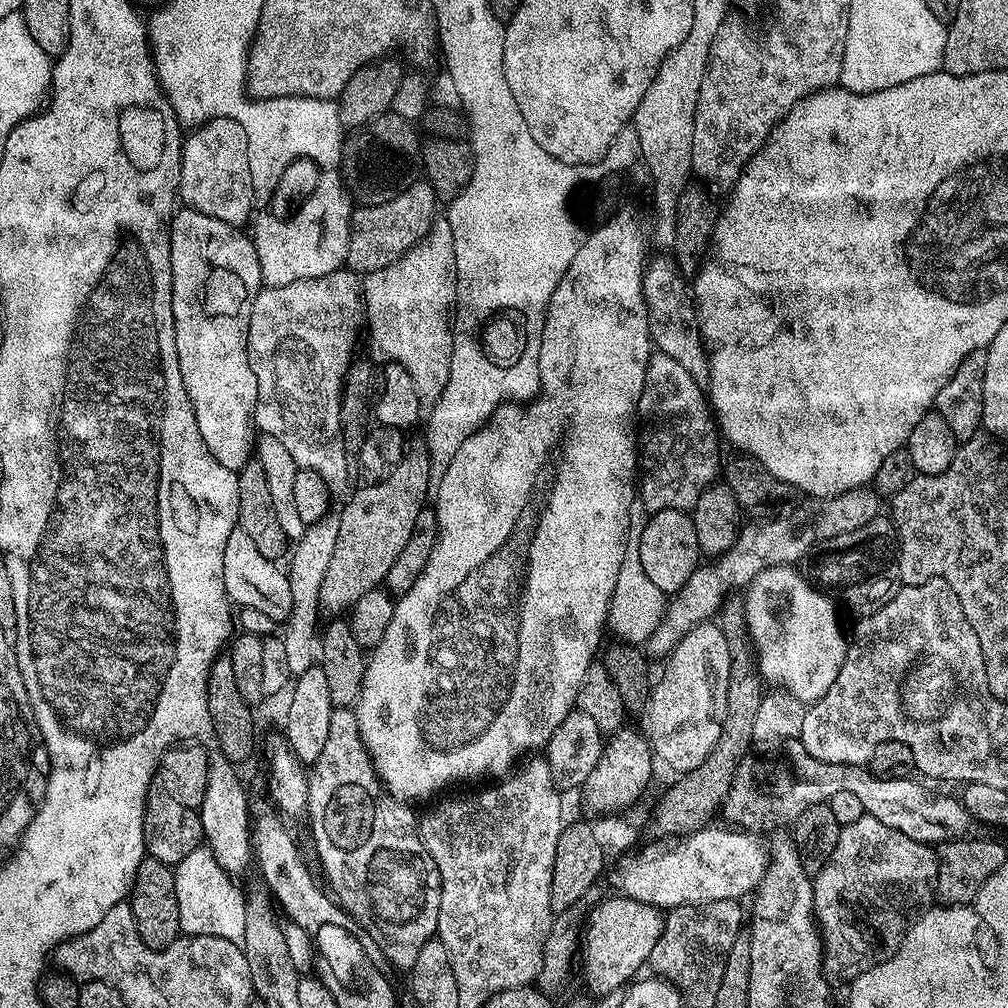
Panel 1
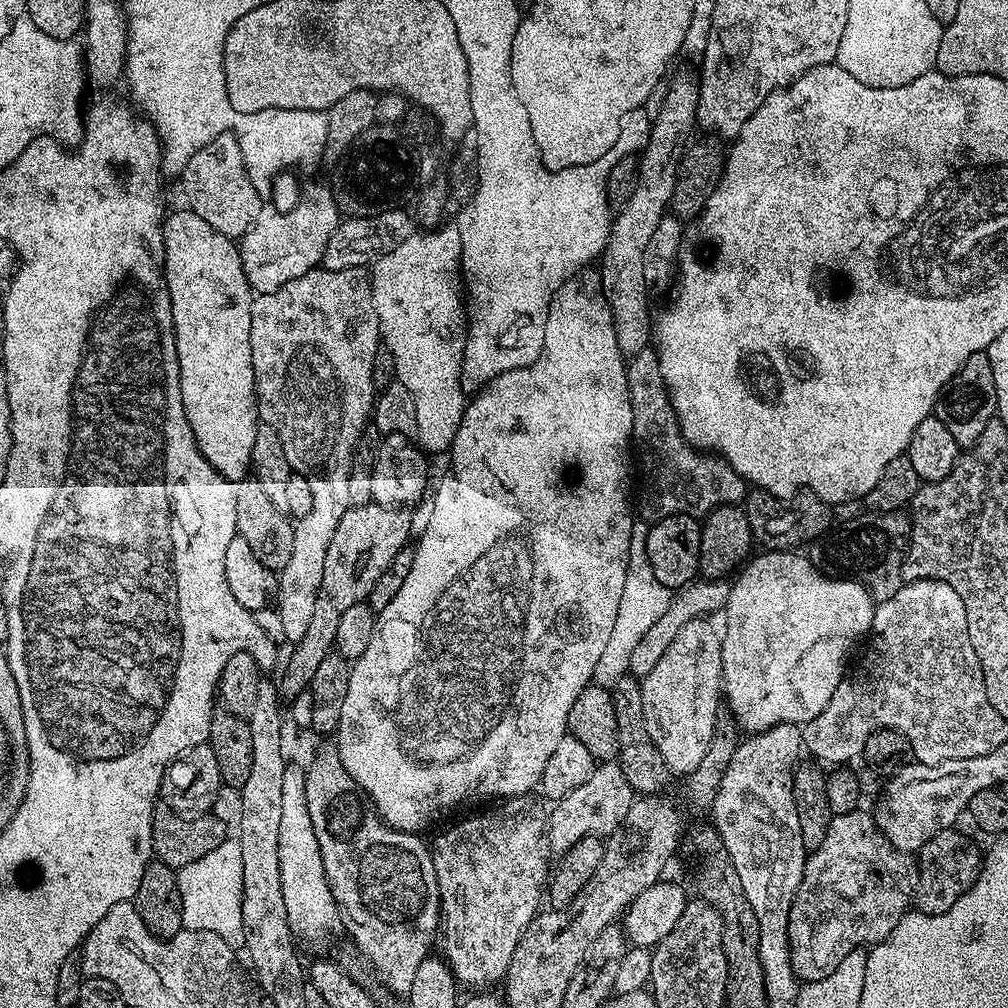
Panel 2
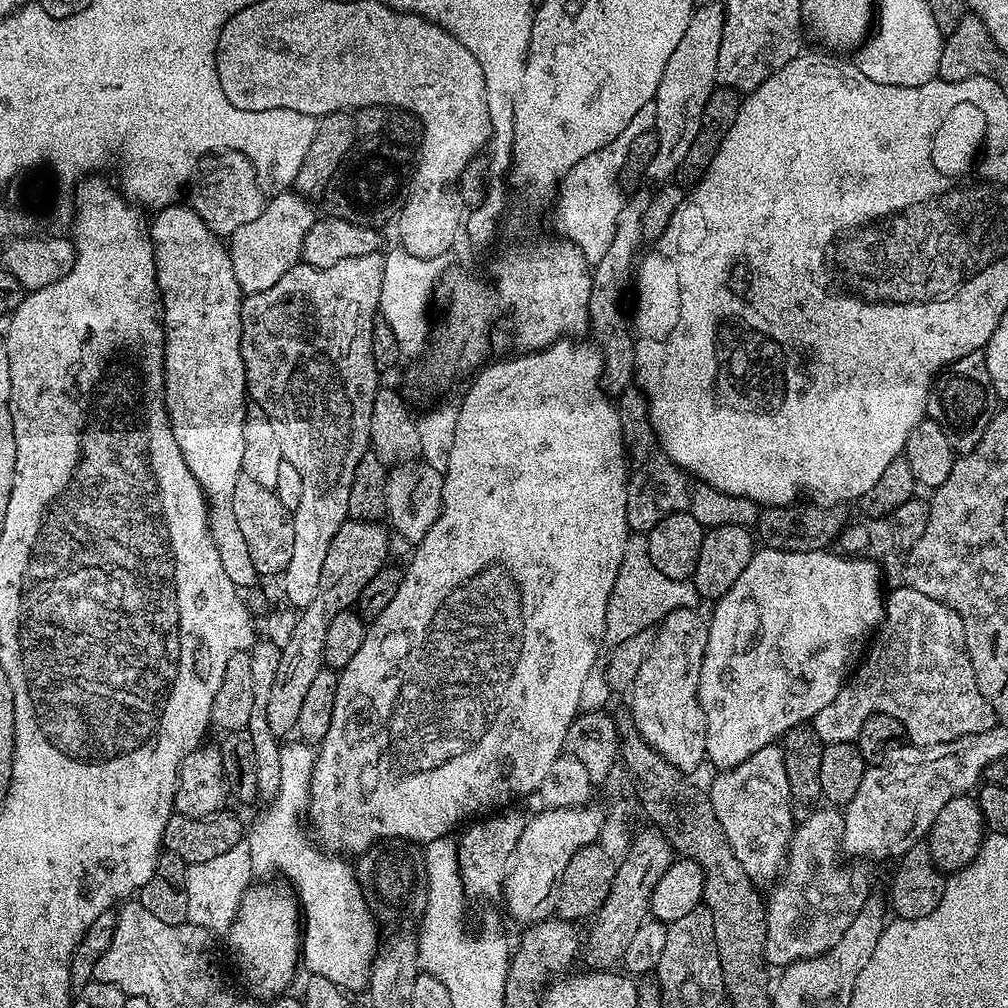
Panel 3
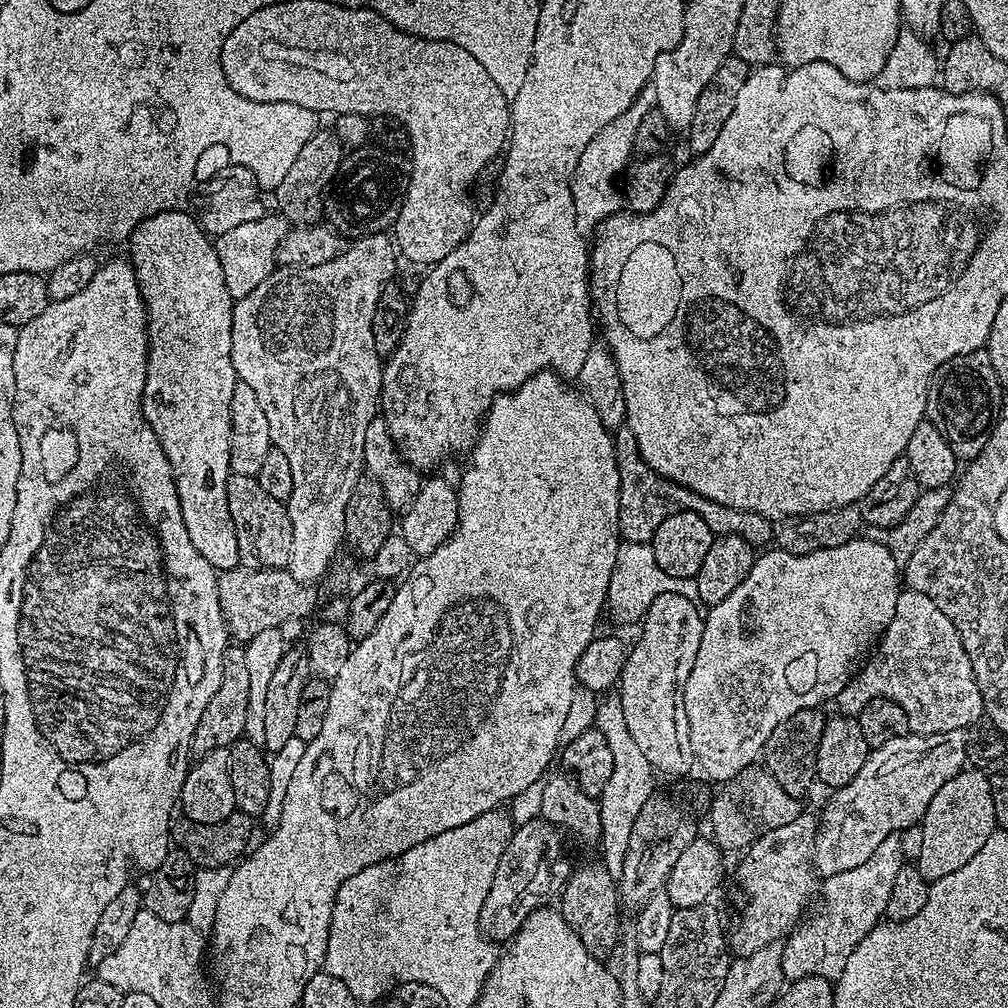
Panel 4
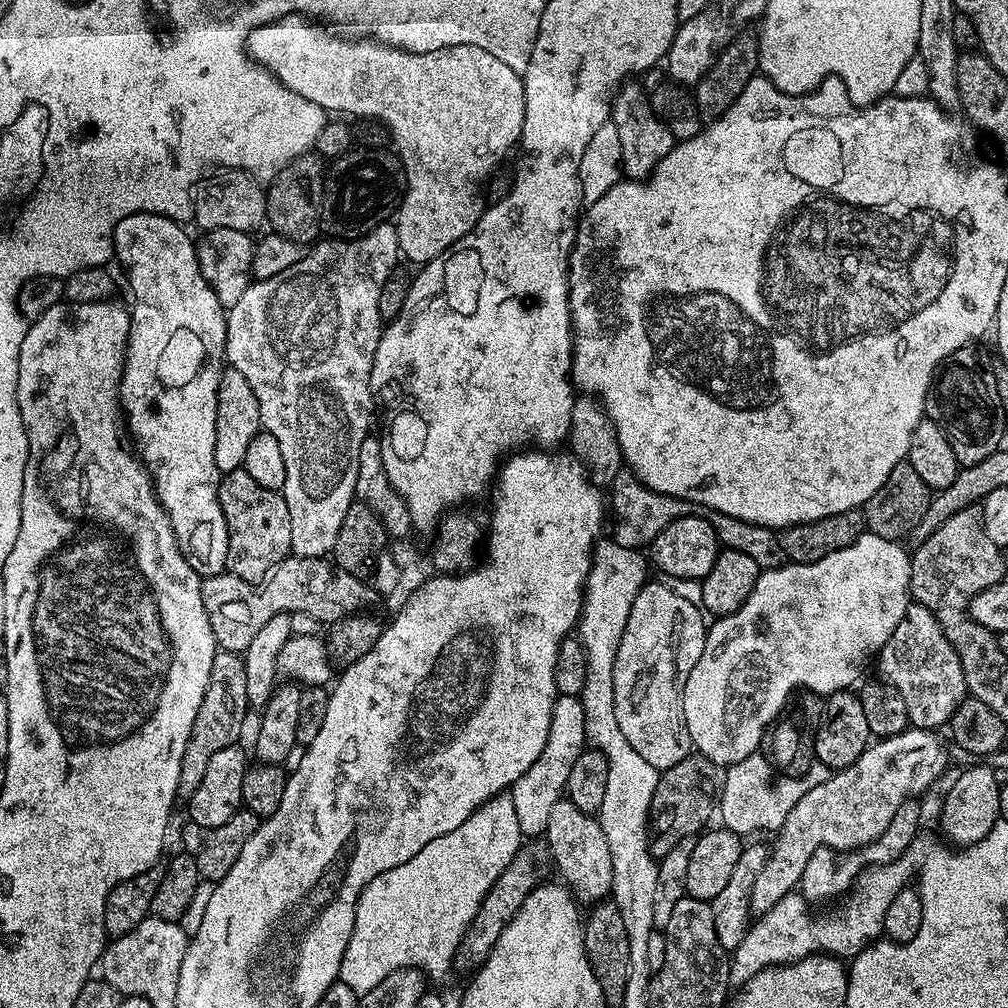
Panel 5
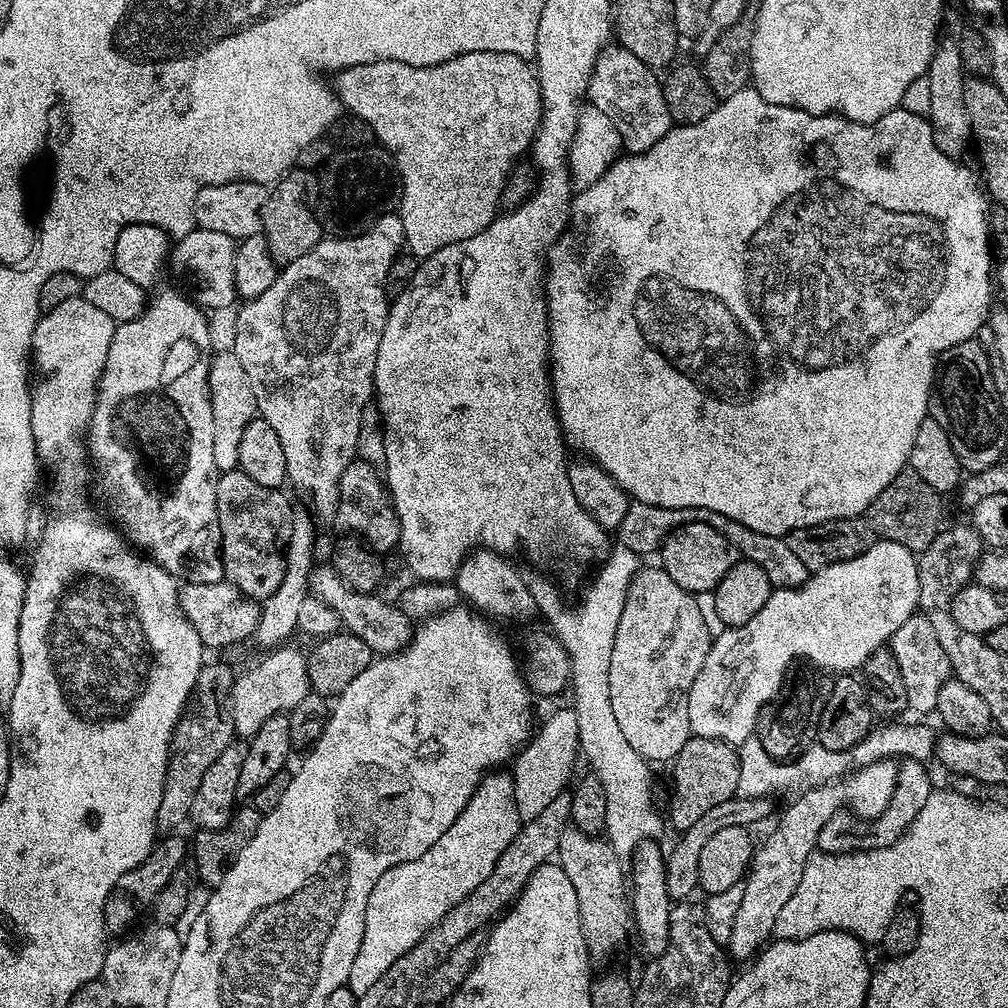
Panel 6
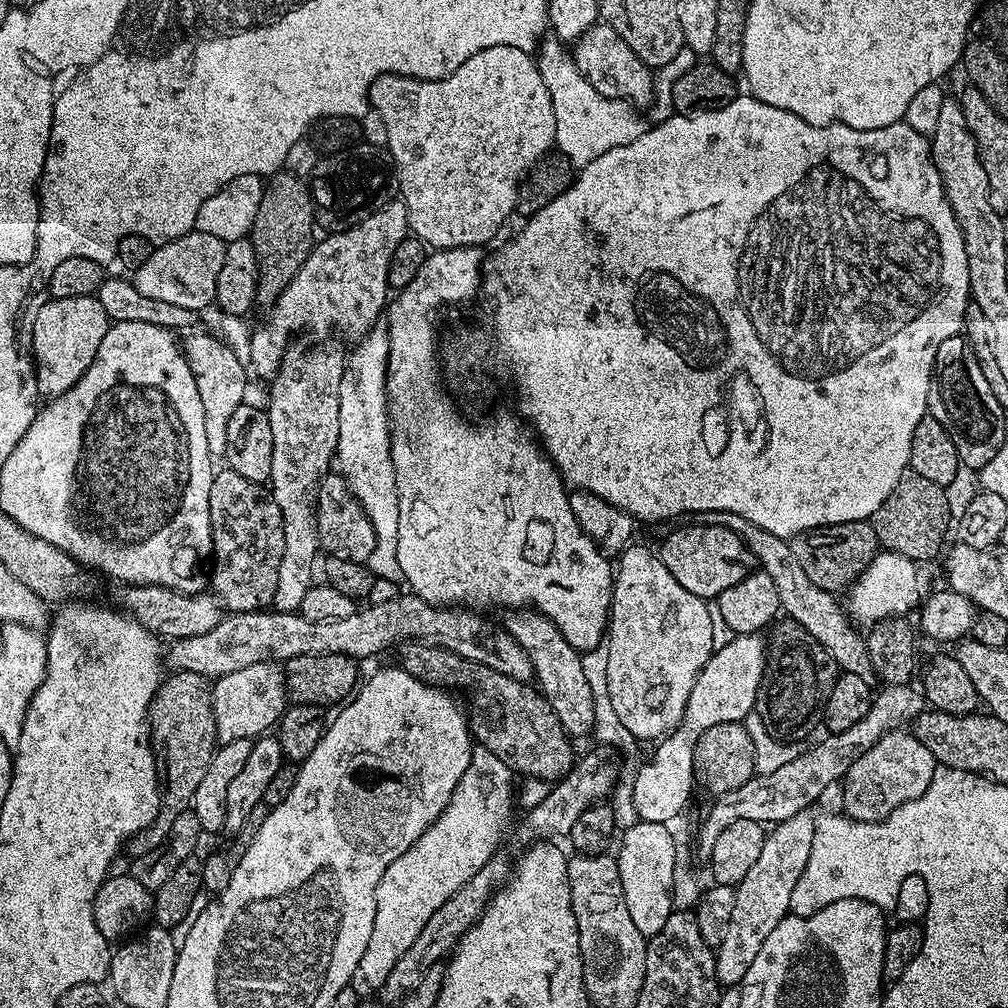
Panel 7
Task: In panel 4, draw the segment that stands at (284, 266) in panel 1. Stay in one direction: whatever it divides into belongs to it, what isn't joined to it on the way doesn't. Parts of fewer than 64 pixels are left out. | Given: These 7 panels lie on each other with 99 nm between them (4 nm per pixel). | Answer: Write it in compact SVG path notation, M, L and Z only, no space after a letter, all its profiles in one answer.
M265 214L254 222L234 226L234 230L226 230L226 234L215 237L218 262L222 262L222 278L226 278L226 286L230 290L233 301L246 298L250 290L256 289L261 282L266 282L266 278L270 278L270 274L276 271L278 267L276 255L289 227L288 221L283 216Z

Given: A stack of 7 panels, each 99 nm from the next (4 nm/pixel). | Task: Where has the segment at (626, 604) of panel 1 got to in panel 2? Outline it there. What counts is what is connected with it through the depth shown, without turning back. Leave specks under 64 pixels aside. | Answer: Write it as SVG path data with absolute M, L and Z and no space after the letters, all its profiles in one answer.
M636 522L630 534L630 558L626 566L626 583L622 585L622 598L618 601L618 618L614 618L614 631L602 650L602 658L598 658L598 666L594 666L593 681L600 688L611 690L624 676L629 675L630 658L634 654L634 646L642 642L646 630L666 614L674 595L673 589L662 586L658 578L654 578L654 570L650 570L650 562L646 558L646 538L649 525Z

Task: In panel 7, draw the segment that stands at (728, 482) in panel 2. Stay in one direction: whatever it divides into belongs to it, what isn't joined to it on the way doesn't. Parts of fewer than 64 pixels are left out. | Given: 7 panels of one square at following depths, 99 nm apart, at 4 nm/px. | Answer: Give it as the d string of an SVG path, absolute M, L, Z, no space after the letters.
M698 512L695 513L694 520L698 524L726 526L744 539L744 544L755 554L759 567L766 574L770 574L774 581L781 609L791 619L797 620L828 651L834 658L837 669L865 678L873 675L868 645L861 629L853 623L841 603L839 606L833 593L822 590L814 586L814 582L810 582L806 570L802 570L802 562L798 562L791 543L785 537L770 534L770 530L762 530L762 526L754 526L754 522L746 522L746 518L729 512Z

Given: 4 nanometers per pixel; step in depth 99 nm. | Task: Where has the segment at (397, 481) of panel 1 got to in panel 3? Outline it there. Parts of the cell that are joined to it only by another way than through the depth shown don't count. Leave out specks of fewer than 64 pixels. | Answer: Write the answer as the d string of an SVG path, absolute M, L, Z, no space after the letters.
M352 519L345 520L338 534L334 534L334 542L330 542L330 550L326 550L322 574L318 577L318 594L314 594L314 598L307 606L299 609L296 625L290 634L290 642L286 642L286 646L280 650L278 678L274 678L274 686L270 686L270 698L266 698L266 722L270 722L270 730L277 738L295 733L298 713L310 687L310 681L320 673L321 668L325 667L324 643L326 633L330 630L330 622L334 622L334 618L338 618L340 612L349 611L359 601L362 590L366 590L366 582L370 582L370 578L374 578L374 574L378 574L378 570L385 567L387 560L384 559L388 556L388 536L390 537L389 529L383 523L375 520Z

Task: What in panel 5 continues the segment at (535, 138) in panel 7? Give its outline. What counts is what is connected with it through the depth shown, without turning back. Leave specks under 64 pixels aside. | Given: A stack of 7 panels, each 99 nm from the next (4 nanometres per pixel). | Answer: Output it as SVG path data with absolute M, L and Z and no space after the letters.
M299 14L284 16L281 20L275 20L255 28L248 35L246 51L256 63L261 64L266 71L271 72L282 86L294 90L294 94L302 94L302 98L310 98L310 102L318 102L318 106L322 106L325 113L344 114L340 112L349 112L352 118L368 117L379 120L381 124L385 125L391 143L396 143L396 152L400 155L401 165L399 164L399 167L402 169L402 199L394 216L398 246L405 261L407 259L413 260L416 266L429 264L434 258L438 258L438 254L452 248L454 242L458 242L463 236L470 234L470 230L474 230L474 226L479 222L480 215L486 207L488 177L496 171L498 165L503 161L500 159L512 147L515 149L519 145L522 122L526 114L524 81L521 73L510 70L510 66L506 66L506 62L498 62L498 58L494 58L494 54L490 54L478 46L446 46L442 50L430 50L429 52L403 52L400 48L391 48L389 44L373 42L368 38L351 40L348 36L335 36L331 31L335 32L331 27L320 22L313 22L306 16Z

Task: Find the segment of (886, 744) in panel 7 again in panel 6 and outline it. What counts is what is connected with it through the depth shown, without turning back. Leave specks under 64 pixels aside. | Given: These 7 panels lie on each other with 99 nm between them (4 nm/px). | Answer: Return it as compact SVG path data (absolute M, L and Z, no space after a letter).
M908 758L903 763L896 769L896 785L892 800L888 804L888 810L876 820L868 823L857 818L851 811L837 810L830 818L830 822L826 822L826 826L822 826L816 839L821 853L839 854L865 848L886 847L904 835L904 831L912 825L914 818L918 818L922 806L926 806L926 802L931 798L934 785L932 785L931 778L928 777L927 770L924 769L927 767L921 761Z

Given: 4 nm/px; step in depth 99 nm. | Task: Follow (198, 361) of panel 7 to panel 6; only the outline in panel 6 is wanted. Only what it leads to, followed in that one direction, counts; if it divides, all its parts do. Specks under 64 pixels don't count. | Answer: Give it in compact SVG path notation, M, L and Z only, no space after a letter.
M230 350L217 351L213 355L212 365L208 368L208 397L214 414L214 466L217 473L237 471L238 442L249 422L257 419L258 413L250 378L246 378L242 362L238 362Z

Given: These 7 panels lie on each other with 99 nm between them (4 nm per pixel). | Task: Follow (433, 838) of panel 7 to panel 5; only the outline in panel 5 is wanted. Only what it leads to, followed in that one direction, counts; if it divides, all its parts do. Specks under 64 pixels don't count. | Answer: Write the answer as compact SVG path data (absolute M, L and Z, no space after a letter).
M501 794L478 806L474 814L470 814L470 818L458 826L458 830L450 830L450 834L442 834L442 838L434 838L434 842L422 846L422 850L418 850L410 862L402 862L402 866L394 866L394 870L378 874L378 878L364 887L356 903L356 916L342 958L339 983L350 986L350 990L357 994L363 994L374 990L374 986L378 986L386 974L397 972L400 968L419 968L429 981L453 975L456 951L468 924L474 914L478 914L478 906L490 886L494 886L502 870L510 866L521 843L512 797Z

